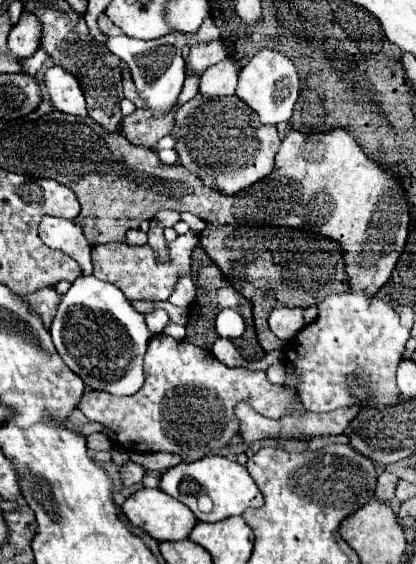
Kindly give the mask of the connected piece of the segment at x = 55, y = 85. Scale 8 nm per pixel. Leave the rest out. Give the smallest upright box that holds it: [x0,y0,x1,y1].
[45,66,87,116]

